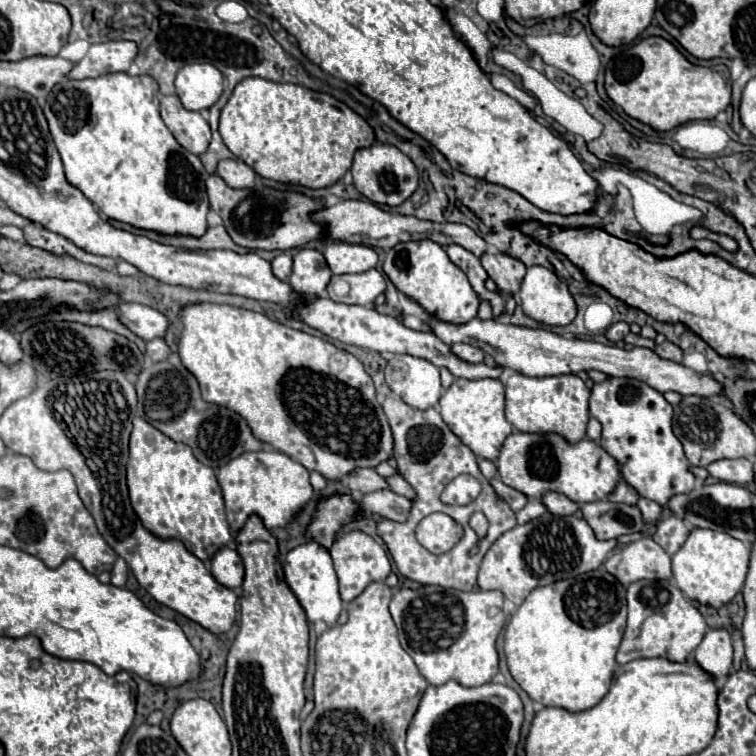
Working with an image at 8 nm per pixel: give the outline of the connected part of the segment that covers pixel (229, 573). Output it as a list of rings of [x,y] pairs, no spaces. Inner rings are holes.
[[[221,548],[211,558],[211,574],[215,580],[227,588],[239,588],[243,584],[243,562],[241,556],[231,548]]]

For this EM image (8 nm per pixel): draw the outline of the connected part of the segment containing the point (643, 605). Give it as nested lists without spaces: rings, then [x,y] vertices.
[[[671,580],[633,582],[627,588],[627,606],[627,628],[617,650],[619,664],[627,664],[637,658],[667,658],[671,662],[687,662],[707,632],[705,618]]]

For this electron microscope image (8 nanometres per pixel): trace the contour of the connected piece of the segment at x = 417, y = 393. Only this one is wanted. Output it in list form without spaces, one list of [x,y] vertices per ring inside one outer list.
[[[409,354],[389,356],[385,380],[393,394],[417,410],[435,408],[443,394],[439,368],[423,358]]]

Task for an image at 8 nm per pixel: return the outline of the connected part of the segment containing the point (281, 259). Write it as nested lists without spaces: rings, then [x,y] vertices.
[[[281,252],[279,256],[275,256],[275,258],[271,260],[271,270],[273,270],[273,274],[275,274],[277,278],[287,280],[289,274],[291,274],[291,264],[293,264],[291,256],[285,254],[285,252]]]

